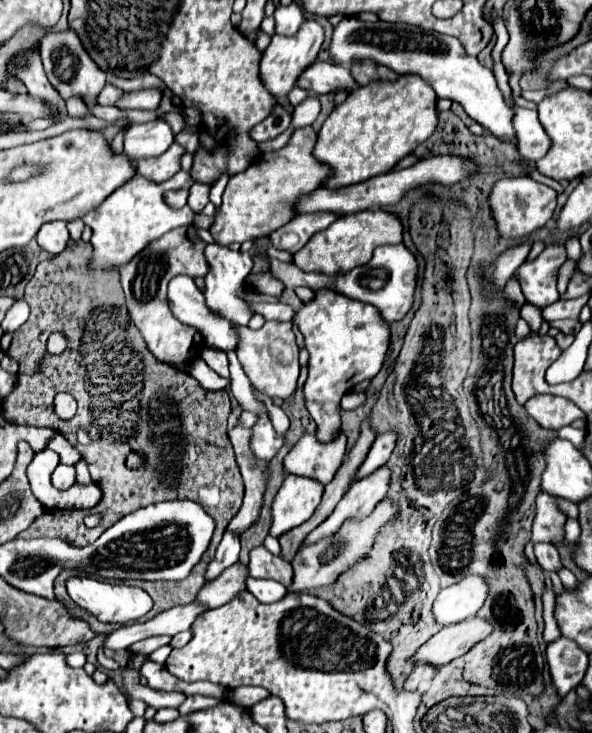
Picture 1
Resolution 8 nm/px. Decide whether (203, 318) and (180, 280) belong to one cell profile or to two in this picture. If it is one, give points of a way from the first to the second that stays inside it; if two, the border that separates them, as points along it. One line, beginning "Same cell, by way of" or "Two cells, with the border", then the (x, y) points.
Same cell, by way of (185, 303)

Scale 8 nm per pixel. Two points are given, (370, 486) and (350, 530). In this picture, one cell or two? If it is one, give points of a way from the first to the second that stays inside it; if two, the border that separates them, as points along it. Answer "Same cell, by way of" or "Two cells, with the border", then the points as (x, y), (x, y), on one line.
Two cells, with the border (324, 538), (334, 536), (346, 520), (362, 520), (362, 518), (367, 517), (367, 515), (372, 513), (375, 505), (378, 505), (387, 496)

